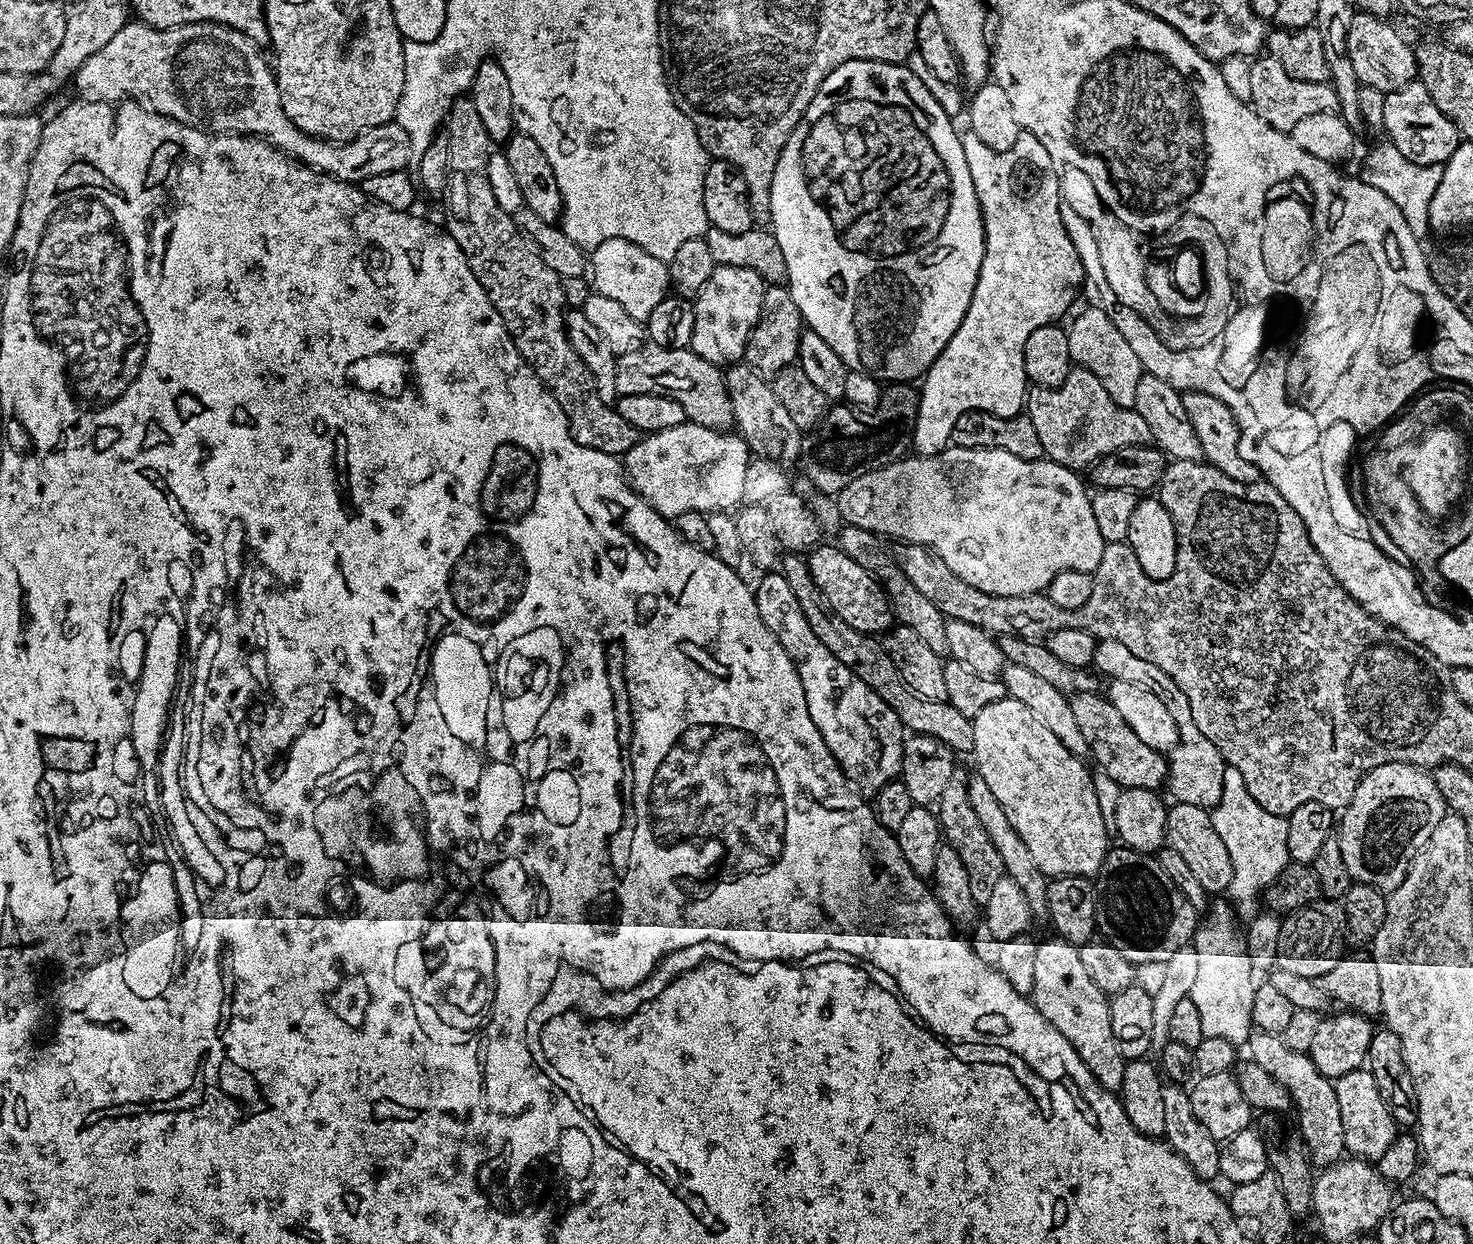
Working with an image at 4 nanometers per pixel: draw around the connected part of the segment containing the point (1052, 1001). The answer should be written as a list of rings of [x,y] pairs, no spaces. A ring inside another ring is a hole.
[[[1051,938],[1040,940],[1034,954],[1034,986],[1030,993],[1032,1005],[1078,1050],[1078,1058],[1086,1062],[1086,1070],[1108,1092],[1119,1093],[1126,1063],[1124,1055],[1114,1042],[1114,1030],[1110,1027],[1110,997],[1090,978],[1082,962],[1079,947],[1069,940]]]

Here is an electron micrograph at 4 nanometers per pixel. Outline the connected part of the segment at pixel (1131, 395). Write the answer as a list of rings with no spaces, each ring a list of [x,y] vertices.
[[[1095,307],[1078,313],[1073,318],[1072,325],[1067,325],[1073,365],[1090,370],[1090,374],[1094,374],[1098,382],[1102,382],[1106,394],[1110,394],[1110,398],[1114,398],[1118,406],[1135,408],[1138,382],[1141,376],[1145,375],[1144,367],[1138,362],[1138,354],[1134,354],[1130,342],[1126,342],[1126,338],[1122,338],[1122,334],[1118,331],[1118,326],[1114,326],[1108,313],[1103,307]]]

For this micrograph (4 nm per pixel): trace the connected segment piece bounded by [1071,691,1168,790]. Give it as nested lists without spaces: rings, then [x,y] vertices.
[[[1097,691],[1077,692],[1071,697],[1071,702],[1074,718],[1078,721],[1078,730],[1082,730],[1082,738],[1086,738],[1086,746],[1091,759],[1096,759],[1095,767],[1106,770],[1106,774],[1110,774],[1110,778],[1114,778],[1114,782],[1118,782],[1121,789],[1151,788],[1156,790],[1167,781],[1168,762],[1165,753],[1155,752],[1153,748],[1146,746],[1146,742],[1142,742],[1142,738],[1138,738],[1138,734],[1130,730],[1130,726],[1122,719],[1122,714],[1108,700],[1107,695],[1099,694]]]

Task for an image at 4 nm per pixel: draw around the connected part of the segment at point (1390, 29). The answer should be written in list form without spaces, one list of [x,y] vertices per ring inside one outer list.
[[[1357,11],[1354,22],[1350,22],[1348,53],[1354,62],[1354,74],[1361,85],[1373,87],[1385,94],[1405,88],[1418,76],[1416,48],[1404,41],[1404,36],[1387,19],[1375,16],[1372,12]]]

